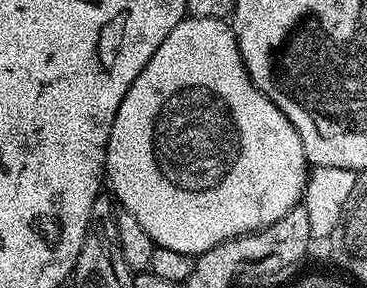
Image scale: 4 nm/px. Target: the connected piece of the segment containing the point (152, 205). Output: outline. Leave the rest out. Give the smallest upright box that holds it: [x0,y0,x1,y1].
[105,17,307,256]

